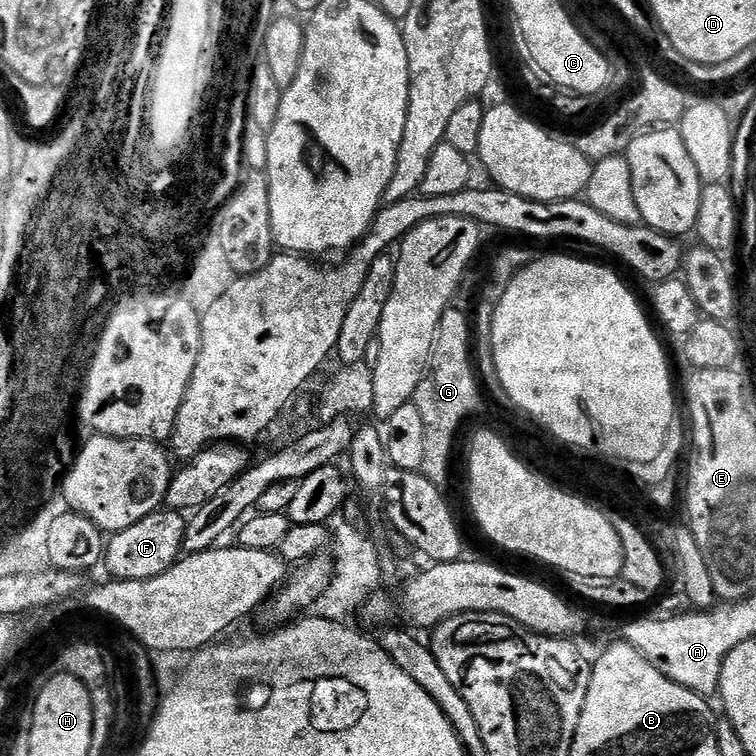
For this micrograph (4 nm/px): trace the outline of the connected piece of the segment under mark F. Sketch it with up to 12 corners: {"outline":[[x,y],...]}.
{"outline":[[164,506],[113,532],[113,580],[158,578],[181,559],[185,513]]}

